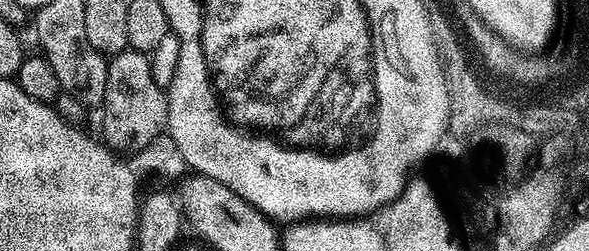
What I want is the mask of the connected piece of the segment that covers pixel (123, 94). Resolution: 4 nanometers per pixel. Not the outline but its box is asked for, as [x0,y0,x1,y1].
[100,48,168,152]

